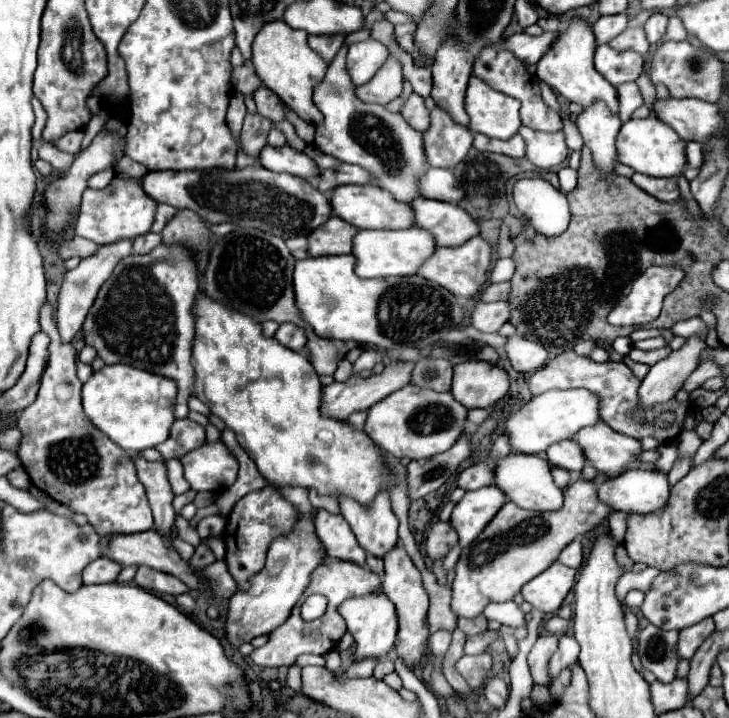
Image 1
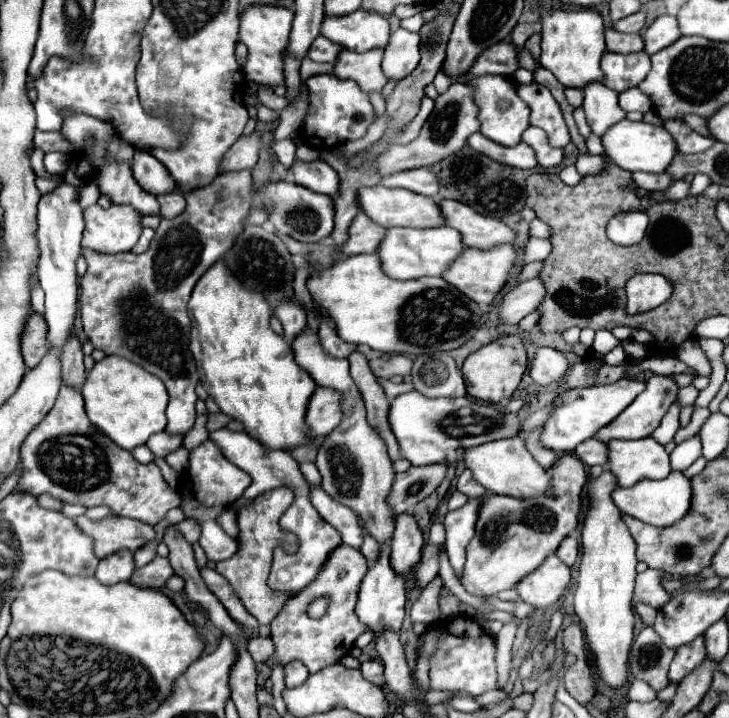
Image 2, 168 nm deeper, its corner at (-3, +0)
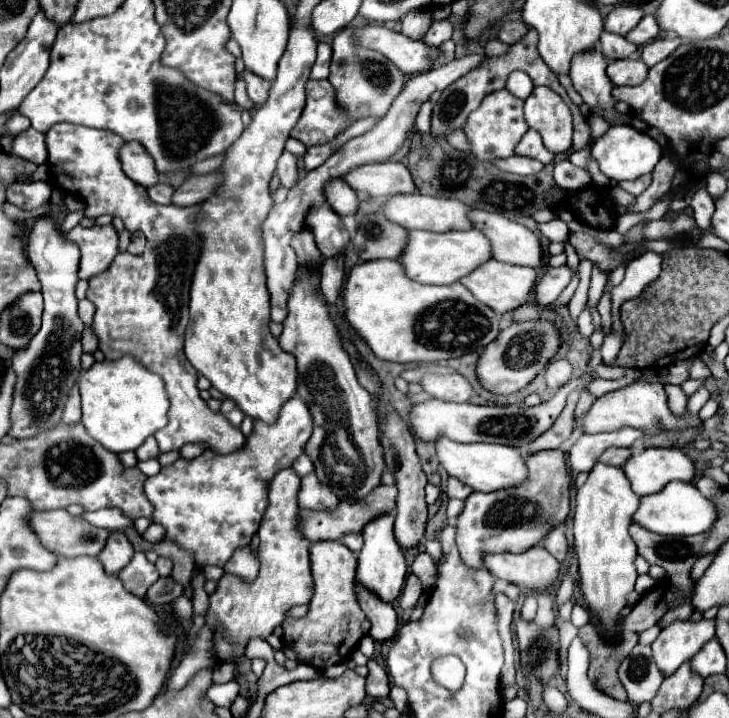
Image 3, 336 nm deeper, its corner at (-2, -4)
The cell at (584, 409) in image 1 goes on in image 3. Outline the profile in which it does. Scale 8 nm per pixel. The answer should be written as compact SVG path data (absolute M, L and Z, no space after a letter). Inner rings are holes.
M636 381L624 389L618 389L618 391L598 397L582 417L574 417L574 429L580 429L584 435L616 431L624 425L654 431L656 427L684 429L684 427L700 427L702 423L698 417L692 417L690 413L686 413L684 417L674 417L666 405L666 393L664 393L662 383L642 383L642 381Z

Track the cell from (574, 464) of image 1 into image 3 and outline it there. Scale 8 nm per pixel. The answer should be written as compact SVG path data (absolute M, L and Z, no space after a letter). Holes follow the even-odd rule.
M612 447L612 449L606 449L598 461L606 463L606 465L612 465L612 467L620 467L620 465L630 457L630 453L632 453L632 449Z

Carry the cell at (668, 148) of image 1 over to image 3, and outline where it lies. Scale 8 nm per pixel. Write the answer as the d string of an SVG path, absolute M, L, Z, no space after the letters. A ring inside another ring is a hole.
M612 125L598 141L594 141L592 157L598 161L600 171L606 177L610 177L612 181L624 181L652 173L652 169L662 157L662 147L648 133L642 133L630 125Z

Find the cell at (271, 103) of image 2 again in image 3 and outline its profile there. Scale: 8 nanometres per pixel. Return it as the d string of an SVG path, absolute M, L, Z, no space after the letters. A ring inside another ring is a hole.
M246 73L246 75L244 75L244 81L246 81L248 97L250 97L256 105L264 105L264 101L268 101L270 81L266 81L266 79L258 77L258 75L252 75L252 73Z

